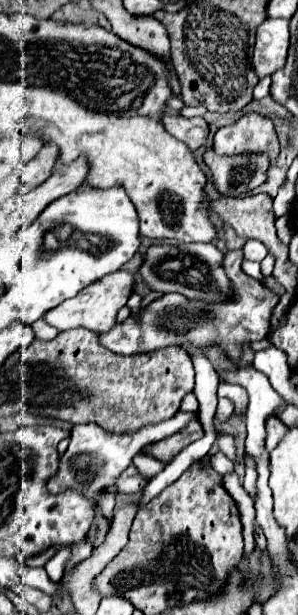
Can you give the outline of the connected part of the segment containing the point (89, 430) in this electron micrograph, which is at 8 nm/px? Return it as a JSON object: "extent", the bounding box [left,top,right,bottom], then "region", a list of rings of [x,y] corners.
{"extent":[48,411,192,513],"region":[[[178,411],[172,419],[156,423],[156,425],[144,425],[138,431],[128,431],[122,435],[114,435],[104,431],[102,427],[94,425],[94,423],[86,423],[80,427],[72,427],[72,437],[70,437],[70,445],[66,449],[66,453],[60,457],[60,465],[58,471],[50,477],[48,481],[48,491],[52,495],[58,495],[66,489],[76,489],[84,495],[88,495],[88,499],[96,501],[96,513],[100,511],[98,505],[98,495],[104,491],[114,491],[116,493],[116,479],[120,477],[120,473],[132,463],[132,457],[136,453],[142,451],[144,445],[156,443],[164,437],[170,437],[174,433],[178,433],[180,429],[184,429],[184,425],[192,419],[192,415],[184,415],[182,411]]]}

